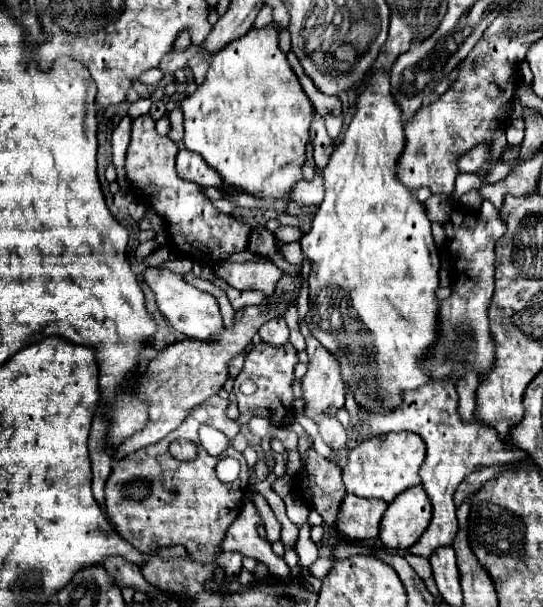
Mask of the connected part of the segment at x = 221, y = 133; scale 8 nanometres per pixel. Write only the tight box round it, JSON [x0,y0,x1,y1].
[177,23,313,197]

